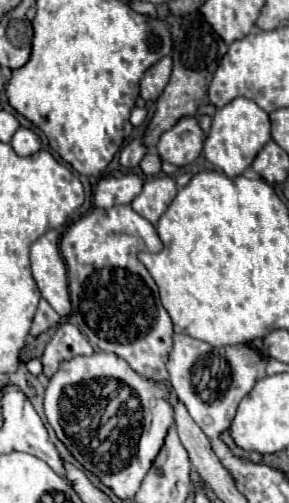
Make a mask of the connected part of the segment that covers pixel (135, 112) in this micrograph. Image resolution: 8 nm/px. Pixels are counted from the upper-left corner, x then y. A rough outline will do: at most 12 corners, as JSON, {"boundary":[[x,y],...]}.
{"boundary":[[148,101],[143,108],[133,108],[130,122],[138,127],[145,121],[148,108],[153,101]]}

